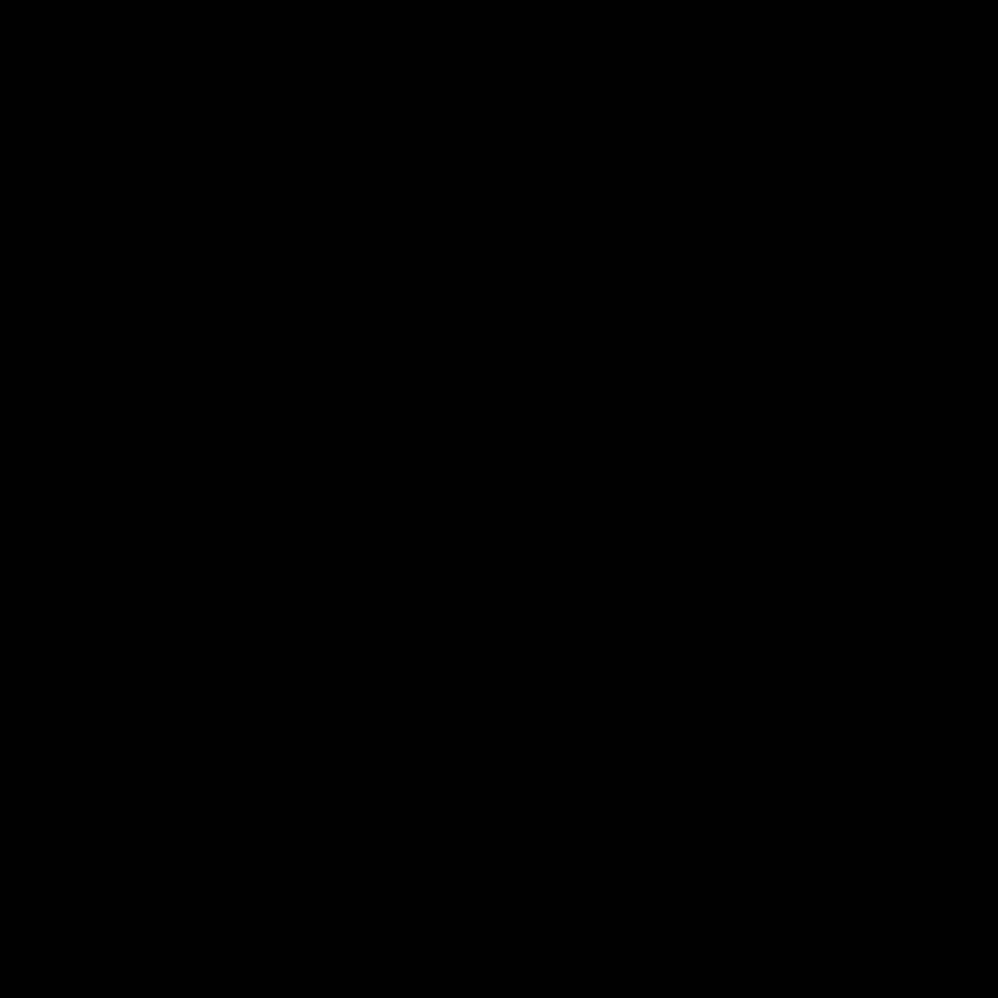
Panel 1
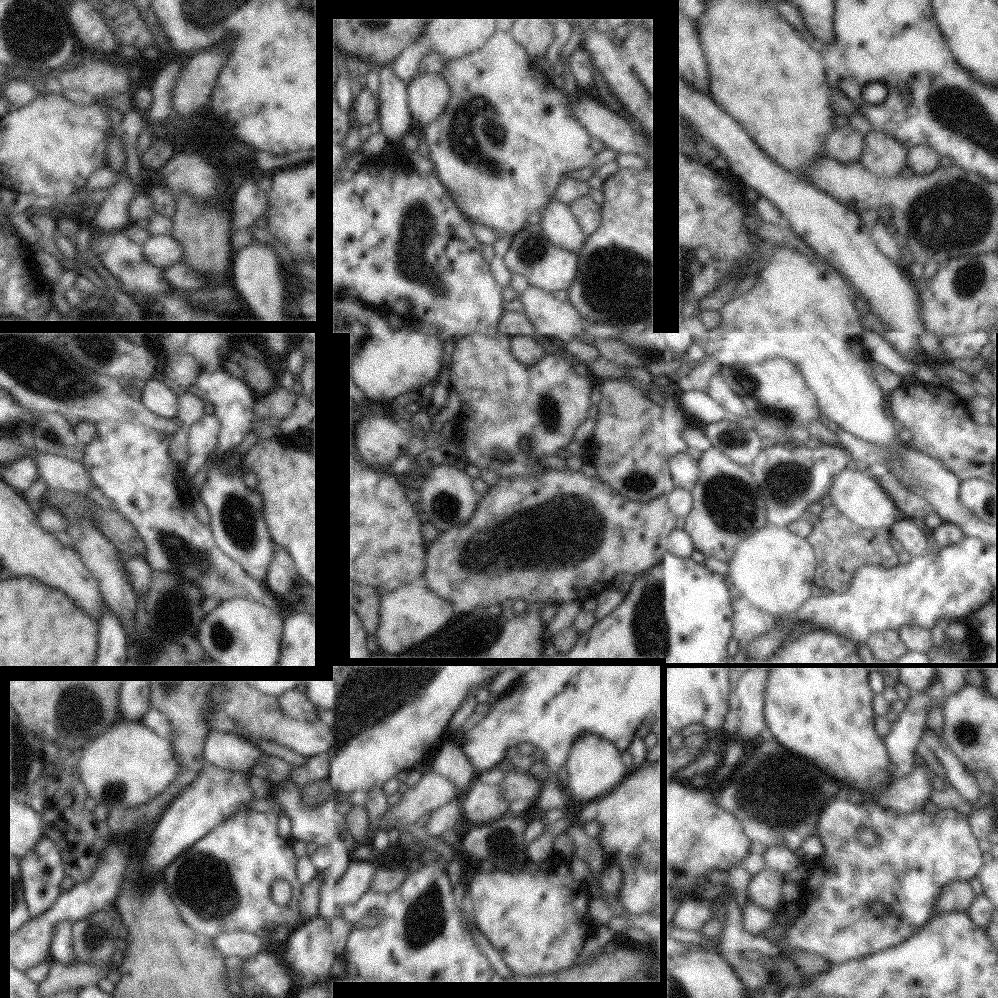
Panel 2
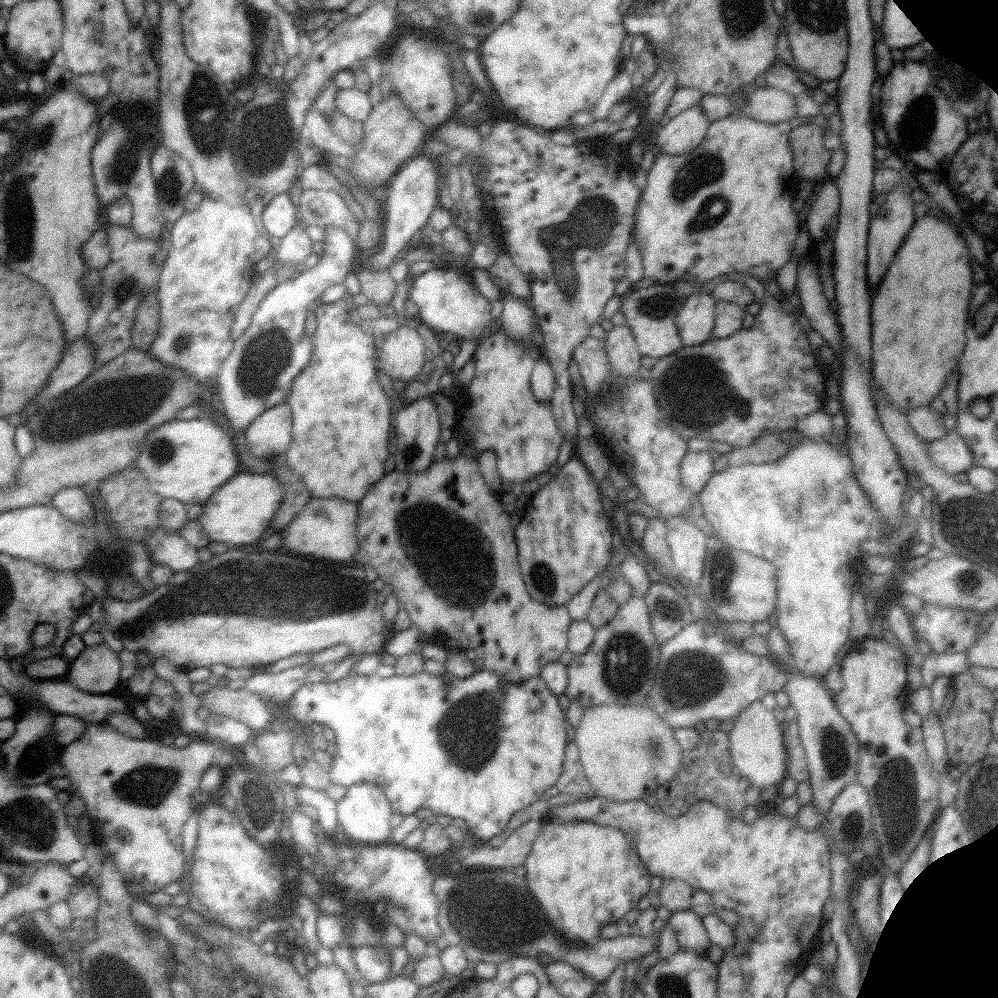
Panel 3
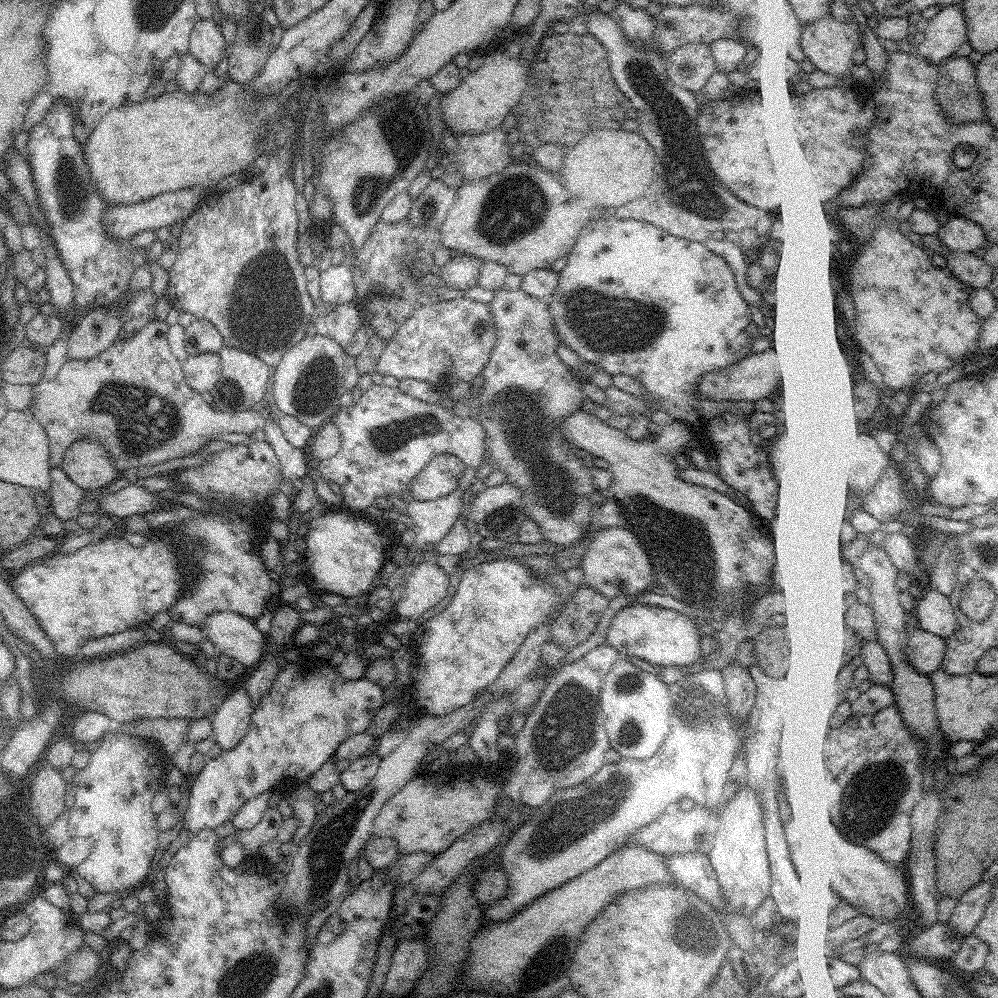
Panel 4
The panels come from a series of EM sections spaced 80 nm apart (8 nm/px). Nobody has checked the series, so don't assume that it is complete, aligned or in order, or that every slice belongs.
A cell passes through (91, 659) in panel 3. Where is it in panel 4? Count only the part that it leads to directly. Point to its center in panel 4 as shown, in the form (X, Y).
(927, 651)

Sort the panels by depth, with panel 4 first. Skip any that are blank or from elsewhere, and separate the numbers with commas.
4, 2, 3

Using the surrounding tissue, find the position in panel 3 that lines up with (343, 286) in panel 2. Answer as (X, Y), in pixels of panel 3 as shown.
(493, 213)

